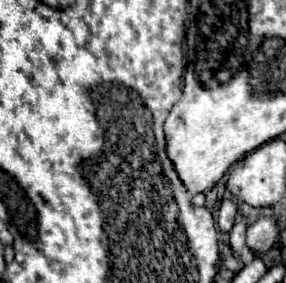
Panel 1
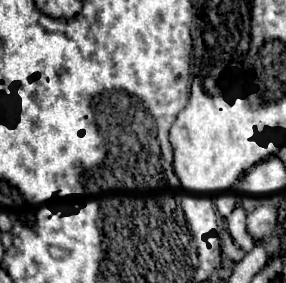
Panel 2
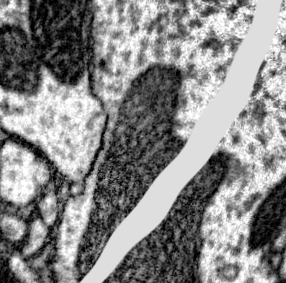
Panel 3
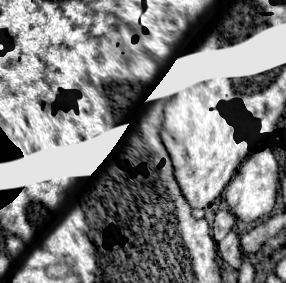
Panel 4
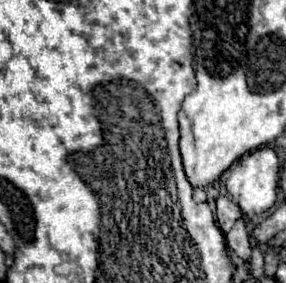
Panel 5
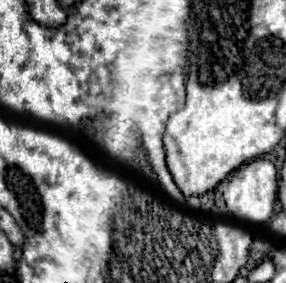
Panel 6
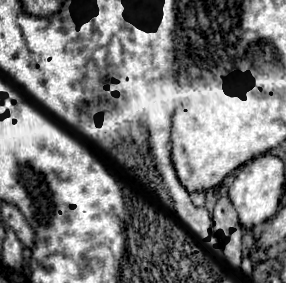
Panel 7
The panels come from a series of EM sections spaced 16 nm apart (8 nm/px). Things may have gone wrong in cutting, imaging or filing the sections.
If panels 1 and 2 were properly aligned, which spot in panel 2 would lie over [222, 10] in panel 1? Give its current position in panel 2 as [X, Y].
[226, 17]

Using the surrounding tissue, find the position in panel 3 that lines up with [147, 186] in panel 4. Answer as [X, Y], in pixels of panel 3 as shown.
[117, 165]

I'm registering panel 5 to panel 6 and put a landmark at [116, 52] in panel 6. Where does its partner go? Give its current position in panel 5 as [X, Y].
[129, 22]

